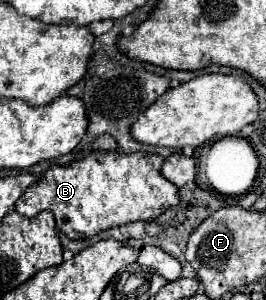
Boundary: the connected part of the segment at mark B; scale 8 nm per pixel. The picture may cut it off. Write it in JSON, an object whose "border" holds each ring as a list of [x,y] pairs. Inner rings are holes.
{"border":[[[90,152],[84,160],[70,166],[52,166],[40,182],[20,196],[16,212],[32,218],[42,210],[50,210],[56,218],[56,228],[72,240],[86,240],[102,230],[136,220],[150,222],[182,202],[178,188],[162,176],[162,164],[164,158],[158,154]]]}

